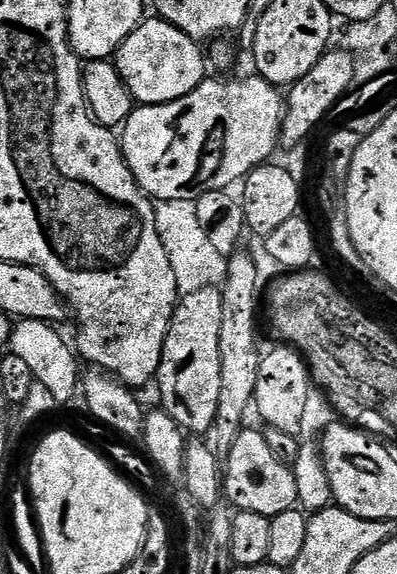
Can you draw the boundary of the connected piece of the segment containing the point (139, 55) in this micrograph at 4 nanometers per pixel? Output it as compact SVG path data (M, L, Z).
M161 18L143 19L136 31L118 48L116 63L120 78L128 86L130 95L139 105L167 104L181 96L187 96L207 79L207 61L199 41L193 40L176 26Z

